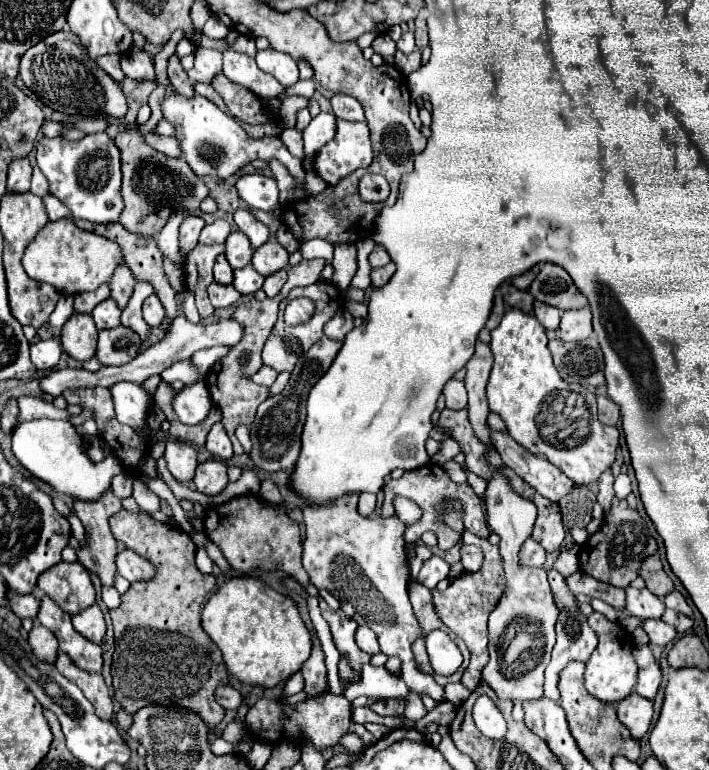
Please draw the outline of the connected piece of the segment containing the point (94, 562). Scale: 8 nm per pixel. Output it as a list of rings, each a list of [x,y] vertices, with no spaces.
[[[108,489],[108,493],[104,493],[104,497],[100,497],[100,501],[76,501],[74,499],[74,515],[82,521],[82,525],[86,529],[86,545],[76,551],[78,563],[82,563],[90,573],[96,573],[104,587],[112,587],[114,577],[116,577],[116,553],[118,553],[118,549],[116,549],[116,539],[112,537],[112,531],[108,527],[108,519],[114,513],[118,513],[120,509],[122,509],[122,503],[112,493],[112,489]]]

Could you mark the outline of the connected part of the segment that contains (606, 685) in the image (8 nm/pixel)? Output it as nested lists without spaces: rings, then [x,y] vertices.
[[[592,613],[588,617],[588,625],[596,631],[598,635],[598,647],[592,653],[592,657],[586,663],[586,689],[590,695],[594,695],[596,699],[604,701],[604,703],[618,703],[624,697],[628,697],[636,685],[636,671],[638,665],[632,657],[632,637],[628,631],[624,631],[618,623],[608,621],[604,615],[600,613]]]

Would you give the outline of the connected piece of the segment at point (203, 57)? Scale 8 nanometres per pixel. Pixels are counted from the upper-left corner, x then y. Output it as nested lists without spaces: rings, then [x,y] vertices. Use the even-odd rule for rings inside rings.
[[[198,47],[194,67],[188,71],[190,81],[192,83],[196,83],[196,81],[210,83],[212,77],[216,77],[216,73],[220,73],[220,71],[222,71],[222,53],[216,49]]]

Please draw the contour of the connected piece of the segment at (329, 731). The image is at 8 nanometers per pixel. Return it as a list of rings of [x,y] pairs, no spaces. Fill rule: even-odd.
[[[322,693],[318,697],[308,697],[306,701],[296,703],[296,705],[260,699],[260,701],[256,701],[256,705],[250,707],[244,723],[246,723],[248,733],[252,733],[256,739],[264,739],[270,743],[274,737],[278,737],[278,731],[280,731],[280,735],[284,739],[290,739],[290,741],[302,745],[302,737],[304,737],[304,739],[312,741],[312,745],[318,751],[322,751],[324,747],[336,745],[340,741],[340,737],[350,731],[350,713],[352,713],[352,707],[346,697],[340,697],[334,693]]]

